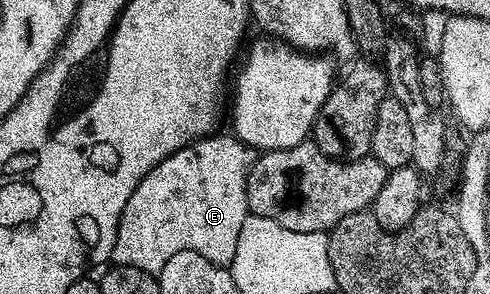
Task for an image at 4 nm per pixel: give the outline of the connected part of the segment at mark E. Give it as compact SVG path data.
M212 134L202 140L192 140L181 150L166 156L160 164L153 166L145 178L133 190L129 202L119 219L119 229L111 260L116 265L134 266L146 272L157 274L181 250L193 250L214 264L230 266L233 254L237 254L237 234L247 221L247 179L257 159L256 149L241 142L233 134L219 136Z

